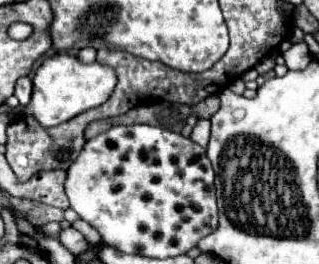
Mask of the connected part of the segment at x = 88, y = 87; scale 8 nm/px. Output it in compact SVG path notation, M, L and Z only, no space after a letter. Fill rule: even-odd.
M56 52L54 56L46 58L36 70L32 100L28 106L22 106L20 114L32 114L44 128L58 126L84 110L104 104L114 92L116 82L118 78L116 78L114 68L104 66L100 62L84 64L78 60L78 56L70 52L60 52L60 54Z

